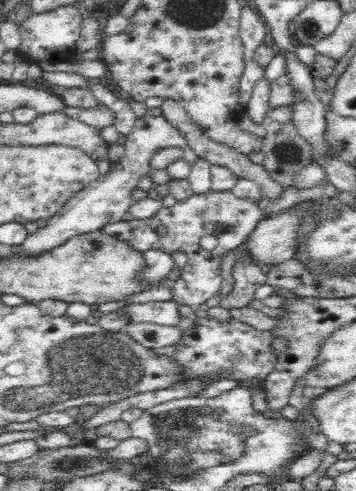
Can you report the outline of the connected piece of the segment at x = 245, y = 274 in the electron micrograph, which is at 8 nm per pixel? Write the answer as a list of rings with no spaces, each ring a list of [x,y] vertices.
[[[245,238],[239,246],[234,249],[236,254],[236,262],[232,268],[233,281],[235,281],[233,290],[226,296],[221,298],[218,306],[225,310],[232,311],[247,307],[249,302],[253,300],[253,294],[266,285],[266,269],[257,262],[246,248]]]

